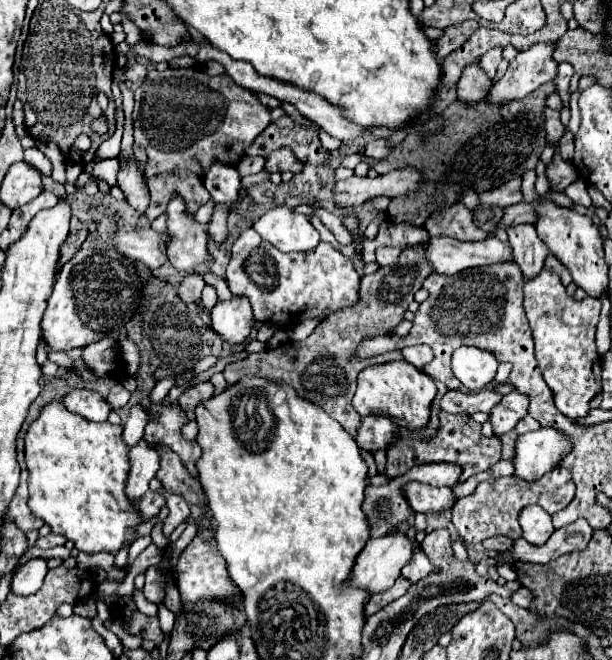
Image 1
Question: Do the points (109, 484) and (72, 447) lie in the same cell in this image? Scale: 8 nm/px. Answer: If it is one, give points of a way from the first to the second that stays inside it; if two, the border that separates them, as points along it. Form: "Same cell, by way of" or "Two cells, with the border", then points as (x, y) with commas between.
Same cell, by way of (83, 471)

